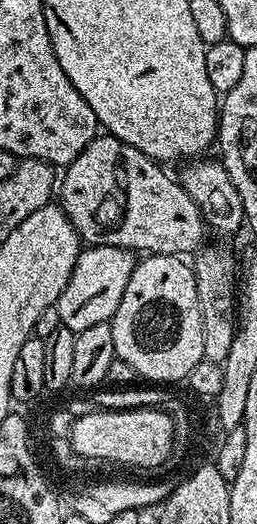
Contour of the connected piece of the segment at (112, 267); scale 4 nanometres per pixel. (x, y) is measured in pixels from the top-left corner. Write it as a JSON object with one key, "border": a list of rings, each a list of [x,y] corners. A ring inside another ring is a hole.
{"border":[[[85,246],[74,265],[74,273],[70,273],[66,289],[62,289],[56,302],[55,309],[61,324],[78,332],[90,329],[90,325],[109,322],[122,301],[126,285],[130,285],[137,262],[137,256],[124,247]]]}

